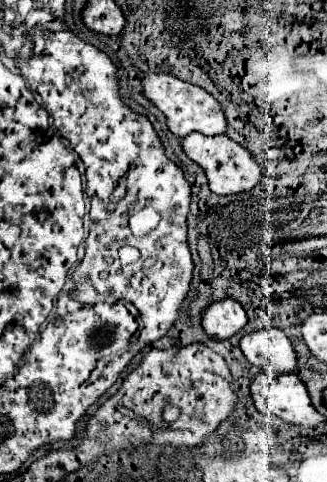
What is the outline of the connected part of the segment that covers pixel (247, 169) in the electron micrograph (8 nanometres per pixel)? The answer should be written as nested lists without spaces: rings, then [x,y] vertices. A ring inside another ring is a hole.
[[[191,133],[181,141],[181,145],[183,145],[185,153],[189,155],[189,159],[193,159],[195,163],[199,163],[205,169],[209,187],[217,195],[233,195],[233,193],[241,193],[241,191],[249,191],[263,181],[263,165],[253,157],[253,153],[249,149],[245,149],[237,141],[233,141],[229,135],[205,137],[201,133]]]

